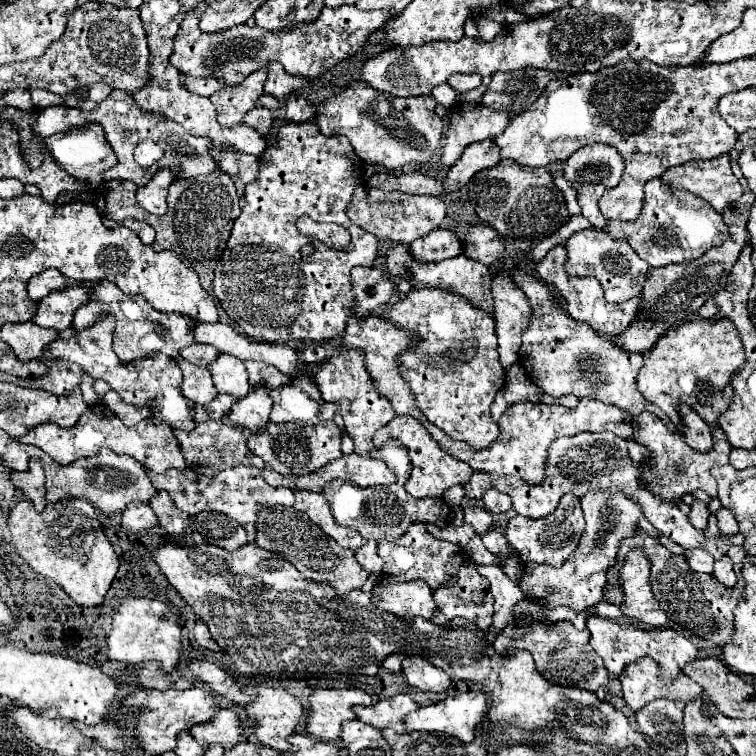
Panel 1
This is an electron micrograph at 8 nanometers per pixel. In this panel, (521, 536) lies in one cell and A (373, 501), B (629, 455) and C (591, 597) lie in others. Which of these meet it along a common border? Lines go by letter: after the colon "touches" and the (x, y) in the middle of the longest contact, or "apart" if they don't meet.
A: apart
B: touches (550, 513)
C: touches (583, 528)

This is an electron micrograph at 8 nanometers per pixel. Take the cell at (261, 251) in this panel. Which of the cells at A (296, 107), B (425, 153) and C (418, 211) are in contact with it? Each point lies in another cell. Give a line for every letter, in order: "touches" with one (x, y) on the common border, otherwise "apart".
A: touches (299, 122)
B: touches (345, 137)
C: touches (349, 218)

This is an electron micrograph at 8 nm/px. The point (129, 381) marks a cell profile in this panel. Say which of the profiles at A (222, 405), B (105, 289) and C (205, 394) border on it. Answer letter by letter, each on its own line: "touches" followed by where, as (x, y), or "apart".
A: touches (193, 415)
B: touches (113, 343)
C: touches (181, 384)

